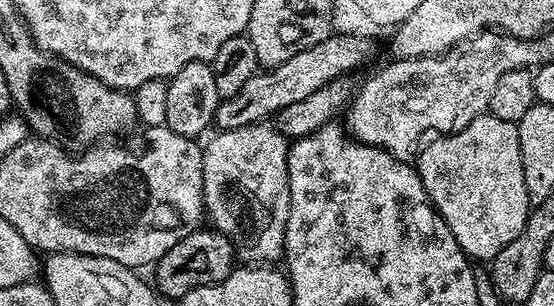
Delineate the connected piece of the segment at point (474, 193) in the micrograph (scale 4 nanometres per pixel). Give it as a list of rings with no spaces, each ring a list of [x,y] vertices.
[[[488,112],[482,117],[474,117],[469,127],[424,145],[417,158],[417,168],[427,200],[435,206],[441,219],[445,219],[449,231],[453,231],[453,239],[457,239],[461,251],[472,262],[490,263],[502,249],[513,243],[513,239],[517,239],[517,235],[521,235],[533,206],[525,191],[525,171],[521,171],[521,143],[516,122],[497,119]]]

